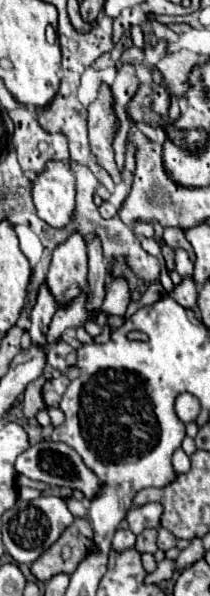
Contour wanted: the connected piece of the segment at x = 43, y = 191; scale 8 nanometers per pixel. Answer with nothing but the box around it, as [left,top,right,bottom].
[33,162,75,228]

